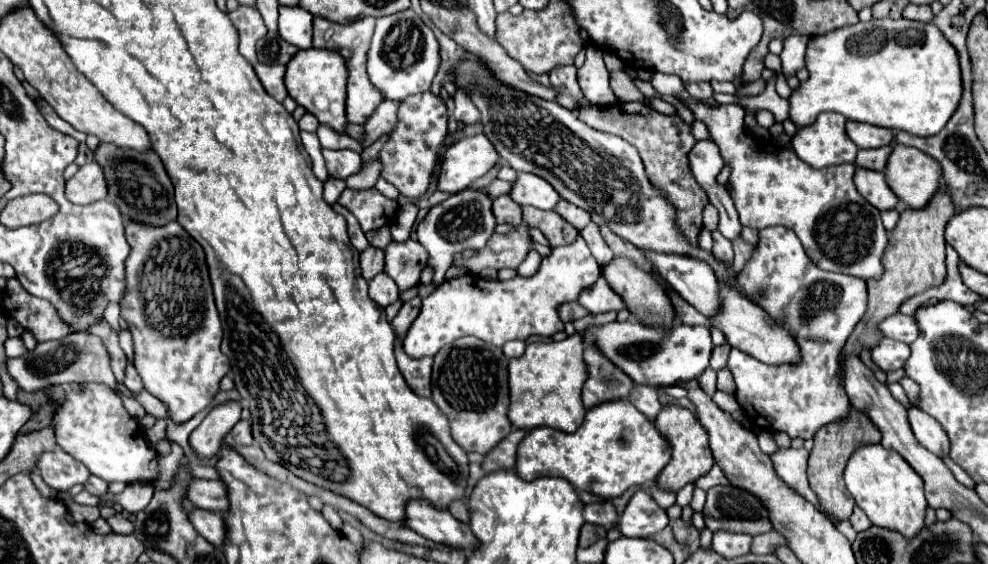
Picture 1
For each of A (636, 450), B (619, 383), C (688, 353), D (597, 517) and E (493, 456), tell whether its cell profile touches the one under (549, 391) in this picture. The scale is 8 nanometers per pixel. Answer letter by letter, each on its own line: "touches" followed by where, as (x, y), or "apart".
A: touches (560, 429)
B: touches (584, 379)
C: touches (582, 338)
D: apart
E: touches (520, 429)

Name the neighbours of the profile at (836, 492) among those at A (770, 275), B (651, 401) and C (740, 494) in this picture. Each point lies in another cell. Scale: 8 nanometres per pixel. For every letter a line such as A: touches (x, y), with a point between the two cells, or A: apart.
A: touches (833, 421)
B: apart
C: apart

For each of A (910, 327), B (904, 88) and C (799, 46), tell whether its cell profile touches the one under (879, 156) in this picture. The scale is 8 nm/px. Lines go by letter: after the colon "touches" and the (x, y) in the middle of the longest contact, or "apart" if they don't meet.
A: apart
B: apart
C: apart

